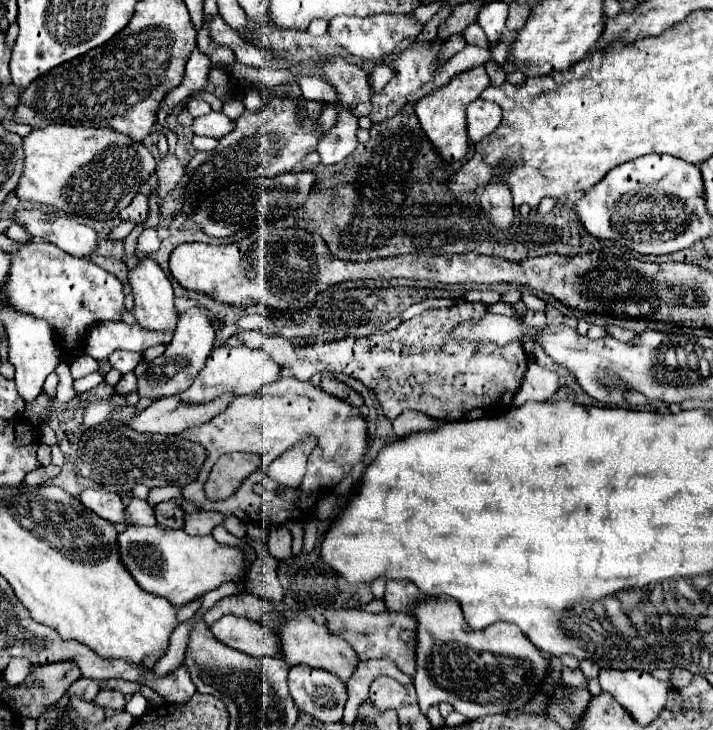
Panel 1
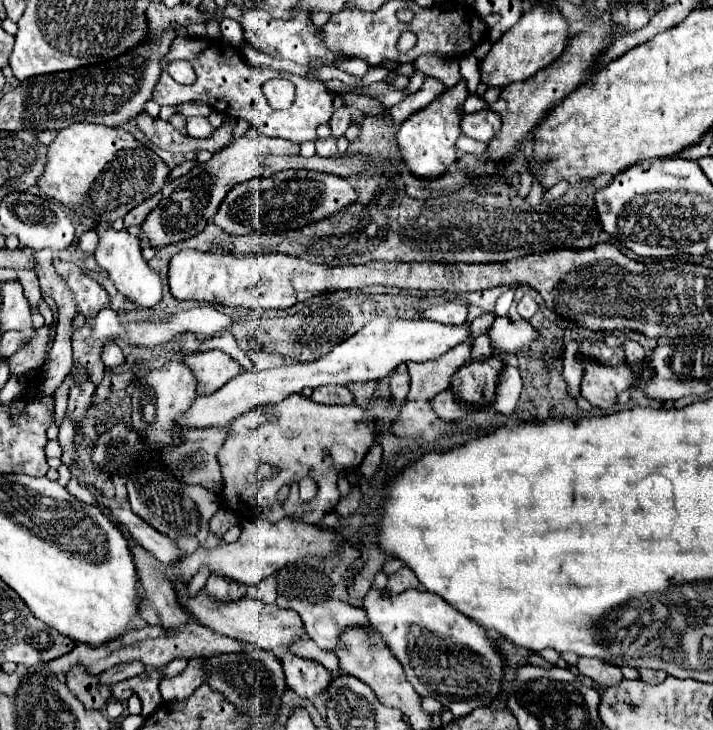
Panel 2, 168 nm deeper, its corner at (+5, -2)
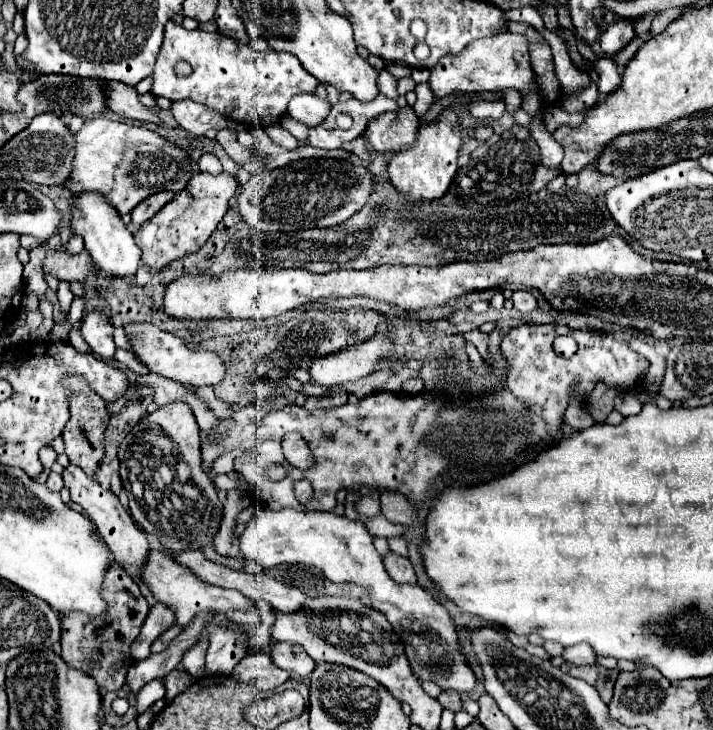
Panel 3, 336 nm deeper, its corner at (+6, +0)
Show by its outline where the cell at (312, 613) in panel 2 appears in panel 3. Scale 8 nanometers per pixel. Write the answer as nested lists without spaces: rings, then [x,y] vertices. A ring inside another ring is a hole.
[[[194,550],[168,552],[168,554],[170,554],[180,566],[184,566],[184,568],[188,568],[192,574],[196,574],[200,580],[204,580],[204,582],[208,582],[208,584],[212,584],[212,586],[234,588],[234,590],[242,592],[244,596],[248,596],[248,598],[254,600],[254,602],[258,602],[258,600],[268,600],[268,602],[274,606],[274,610],[278,610],[278,612],[282,612],[282,614],[290,614],[290,612],[298,612],[298,610],[304,610],[304,608],[306,608],[304,602],[308,600],[308,596],[306,596],[304,592],[300,592],[300,590],[294,588],[294,586],[282,584],[282,582],[278,582],[278,580],[274,580],[274,578],[270,578],[270,576],[266,576],[266,574],[250,574],[250,572],[246,572],[244,568],[242,568],[242,570],[232,570],[232,568],[222,566],[222,564],[214,564],[214,562],[206,560],[202,552],[194,552]]]

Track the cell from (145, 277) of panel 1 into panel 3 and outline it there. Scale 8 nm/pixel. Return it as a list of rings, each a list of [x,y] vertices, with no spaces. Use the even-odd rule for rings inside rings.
[[[80,194],[72,202],[72,232],[84,238],[86,250],[90,252],[98,270],[126,282],[134,278],[140,264],[140,248],[120,216],[114,214],[114,206],[110,206],[102,194]]]

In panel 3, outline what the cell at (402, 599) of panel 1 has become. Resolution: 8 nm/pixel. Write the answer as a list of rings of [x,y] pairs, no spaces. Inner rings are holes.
[[[388,554],[384,558],[384,568],[388,572],[388,576],[398,582],[398,584],[410,584],[410,582],[416,582],[416,574],[414,574],[414,568],[412,564],[408,562],[408,558],[402,558],[402,556],[396,556],[396,554]]]

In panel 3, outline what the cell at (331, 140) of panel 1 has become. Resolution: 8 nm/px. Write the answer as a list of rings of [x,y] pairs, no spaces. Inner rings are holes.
[[[378,94],[374,102],[358,102],[356,98],[338,102],[332,106],[328,118],[320,126],[310,128],[308,144],[324,150],[336,150],[344,142],[362,136],[362,130],[366,130],[366,122],[370,122],[370,118],[396,108],[398,100],[392,100],[384,94]]]

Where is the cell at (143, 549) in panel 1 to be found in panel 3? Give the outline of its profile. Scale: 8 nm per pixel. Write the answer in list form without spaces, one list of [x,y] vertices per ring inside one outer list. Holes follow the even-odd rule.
[[[264,508],[248,520],[240,536],[240,556],[246,564],[256,562],[264,570],[272,570],[278,564],[302,562],[320,568],[332,582],[360,584],[370,593],[370,606],[386,616],[402,644],[406,644],[406,658],[420,682],[434,682],[442,690],[454,690],[458,694],[468,694],[476,688],[476,676],[458,644],[458,626],[454,618],[422,586],[398,584],[386,574],[384,564],[372,544],[372,536],[362,522],[352,522],[332,512],[298,512],[290,508],[274,512]],[[412,622],[418,622],[418,632],[414,632],[414,638],[412,630],[406,630],[406,626]]]

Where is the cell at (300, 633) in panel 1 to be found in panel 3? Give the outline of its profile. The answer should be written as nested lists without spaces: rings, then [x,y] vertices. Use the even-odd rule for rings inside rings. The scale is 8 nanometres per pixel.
[[[152,550],[148,556],[148,564],[144,568],[144,584],[150,586],[148,590],[152,592],[152,596],[162,602],[164,606],[172,608],[176,614],[176,622],[180,626],[188,626],[190,620],[194,620],[198,614],[202,612],[210,612],[216,618],[224,618],[230,610],[240,610],[240,612],[248,612],[254,608],[254,602],[248,600],[244,594],[240,594],[238,590],[226,590],[226,588],[218,588],[212,584],[202,582],[200,578],[196,578],[188,568],[178,566],[176,562],[172,562],[172,558],[162,552],[162,550]]]

